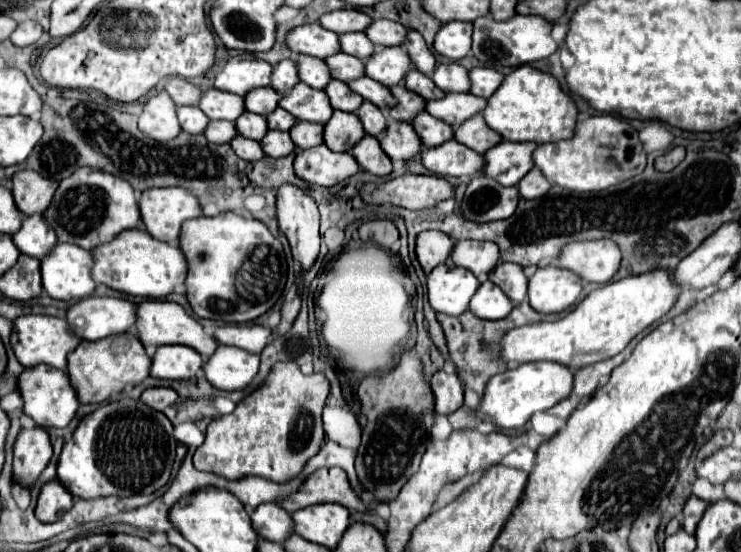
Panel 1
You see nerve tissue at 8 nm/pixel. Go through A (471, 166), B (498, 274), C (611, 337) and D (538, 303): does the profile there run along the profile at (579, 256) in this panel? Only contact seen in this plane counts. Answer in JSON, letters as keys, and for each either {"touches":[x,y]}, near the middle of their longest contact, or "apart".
{"A":"apart","B":"apart","C":{"touches":[605,283]},"D":{"touches":[571,270]}}

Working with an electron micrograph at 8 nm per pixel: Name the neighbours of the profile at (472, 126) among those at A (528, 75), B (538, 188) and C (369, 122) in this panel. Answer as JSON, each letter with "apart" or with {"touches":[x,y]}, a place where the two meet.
{"A":{"touches":[490,127]},"B":"apart","C":"apart"}

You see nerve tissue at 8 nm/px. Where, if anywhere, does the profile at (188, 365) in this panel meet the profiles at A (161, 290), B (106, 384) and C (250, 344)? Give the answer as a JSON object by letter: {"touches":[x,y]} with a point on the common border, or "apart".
{"A":"apart","B":{"touches":[151,366]},"C":"apart"}

